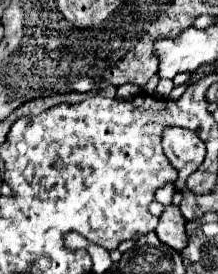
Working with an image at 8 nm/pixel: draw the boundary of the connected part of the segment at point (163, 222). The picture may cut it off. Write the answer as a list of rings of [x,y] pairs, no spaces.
[[[170,204],[164,208],[164,212],[160,214],[158,226],[156,226],[156,234],[160,238],[162,244],[174,248],[176,252],[184,250],[188,244],[188,236],[186,236],[186,228],[184,228],[184,218],[180,214],[180,208]]]

